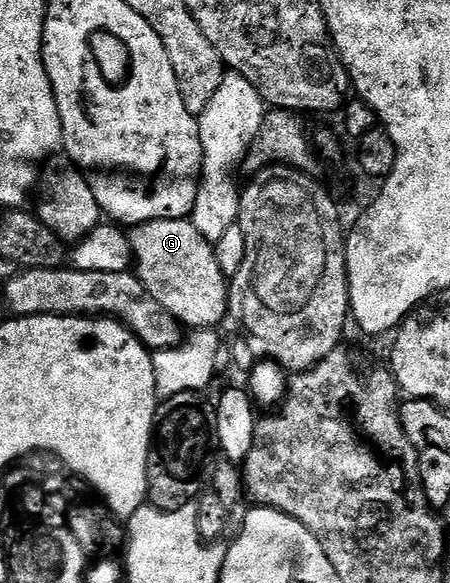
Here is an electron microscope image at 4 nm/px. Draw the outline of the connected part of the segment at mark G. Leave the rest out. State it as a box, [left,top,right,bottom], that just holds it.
[128,218,229,328]

